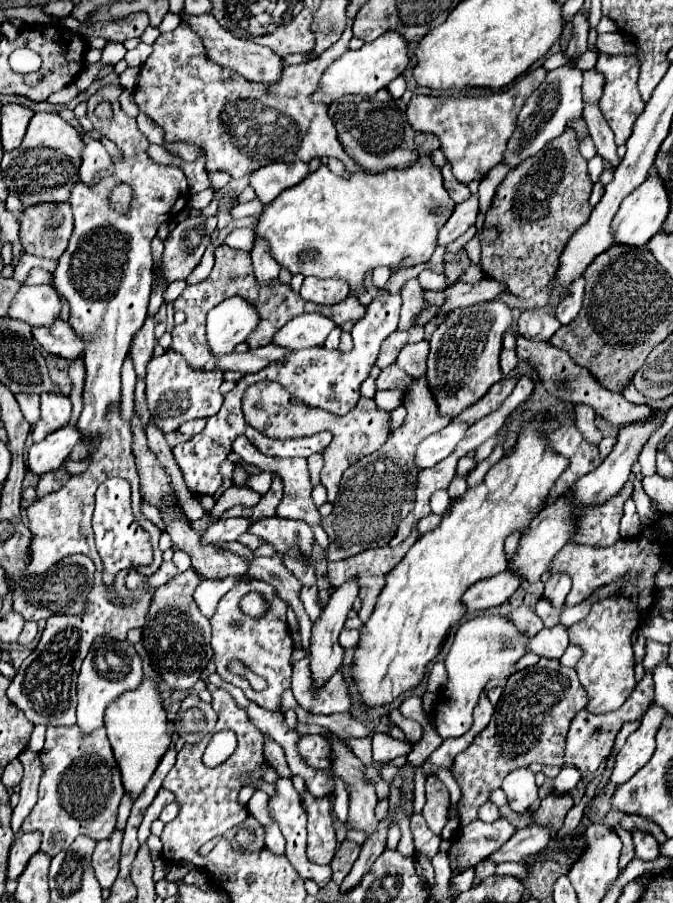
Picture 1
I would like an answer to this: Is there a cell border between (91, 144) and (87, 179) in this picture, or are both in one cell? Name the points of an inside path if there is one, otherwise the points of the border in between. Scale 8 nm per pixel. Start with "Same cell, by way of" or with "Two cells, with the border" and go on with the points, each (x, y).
Same cell, by way of (89, 162)

